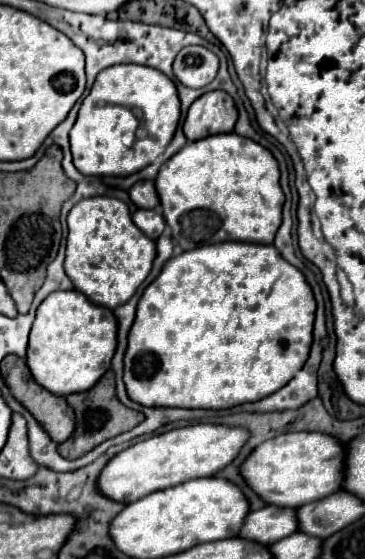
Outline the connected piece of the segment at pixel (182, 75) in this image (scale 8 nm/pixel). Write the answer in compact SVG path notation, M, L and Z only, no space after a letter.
M191 45L183 47L173 63L173 73L175 77L191 89L199 89L209 85L219 69L219 59L215 53L211 53L205 47Z

